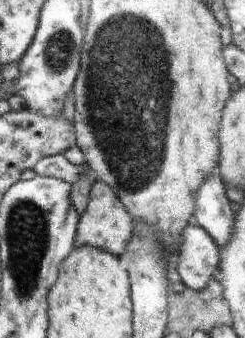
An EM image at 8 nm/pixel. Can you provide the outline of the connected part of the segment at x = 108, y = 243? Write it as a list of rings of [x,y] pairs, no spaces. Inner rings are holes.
[[[96,179],[90,190],[87,208],[85,208],[78,225],[78,234],[75,238],[74,248],[93,246],[93,248],[105,250],[105,252],[121,258],[127,254],[127,246],[130,245],[131,237],[134,234],[133,228],[133,218],[127,212],[127,207],[123,206],[123,203],[119,200],[118,194],[111,186],[107,186],[107,183]]]

